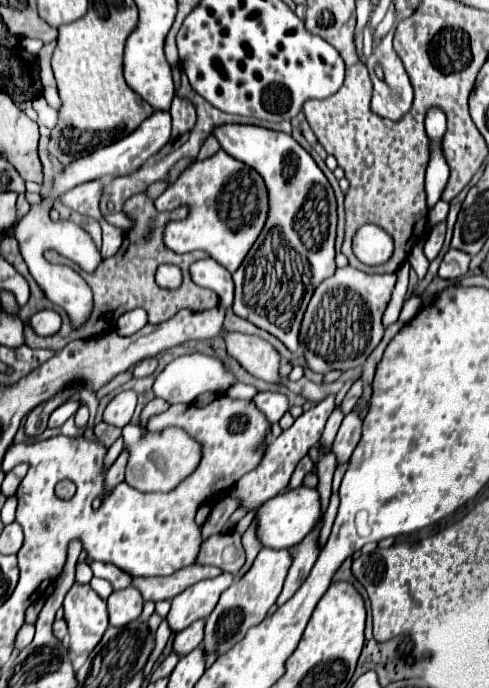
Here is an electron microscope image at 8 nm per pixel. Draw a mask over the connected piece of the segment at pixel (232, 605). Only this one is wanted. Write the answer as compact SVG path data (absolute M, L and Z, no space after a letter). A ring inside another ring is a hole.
M264 547L258 553L250 571L242 579L234 581L220 595L220 601L218 601L216 609L206 619L204 641L202 641L202 649L206 649L206 655L210 655L210 653L224 655L230 647L234 647L238 641L242 641L242 637L246 635L246 631L252 625L262 623L268 609L276 603L276 599L282 591L282 583L284 583L284 577L286 577L286 571L288 571L290 563L292 563L292 559L290 559L290 553L286 549L276 551L276 549Z

